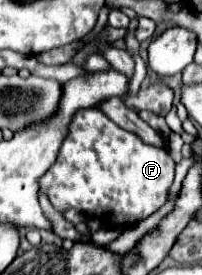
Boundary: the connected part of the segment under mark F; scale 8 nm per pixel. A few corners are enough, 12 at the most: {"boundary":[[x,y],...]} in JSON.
{"boundary":[[99,109],[39,179],[61,213],[123,227],[169,197],[175,161]]}

